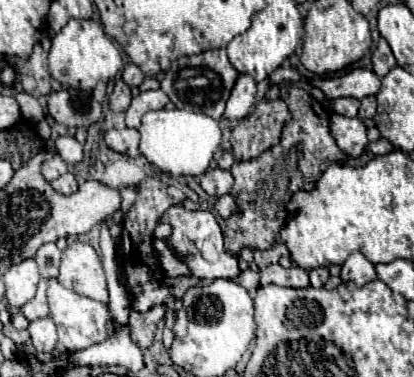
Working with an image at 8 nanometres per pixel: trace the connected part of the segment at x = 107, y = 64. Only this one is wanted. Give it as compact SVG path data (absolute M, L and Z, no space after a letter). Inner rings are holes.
M71 18L51 40L49 50L49 72L51 76L71 88L91 90L99 82L109 82L123 68L121 54L111 38L103 32L101 22L95 20L75 20Z

